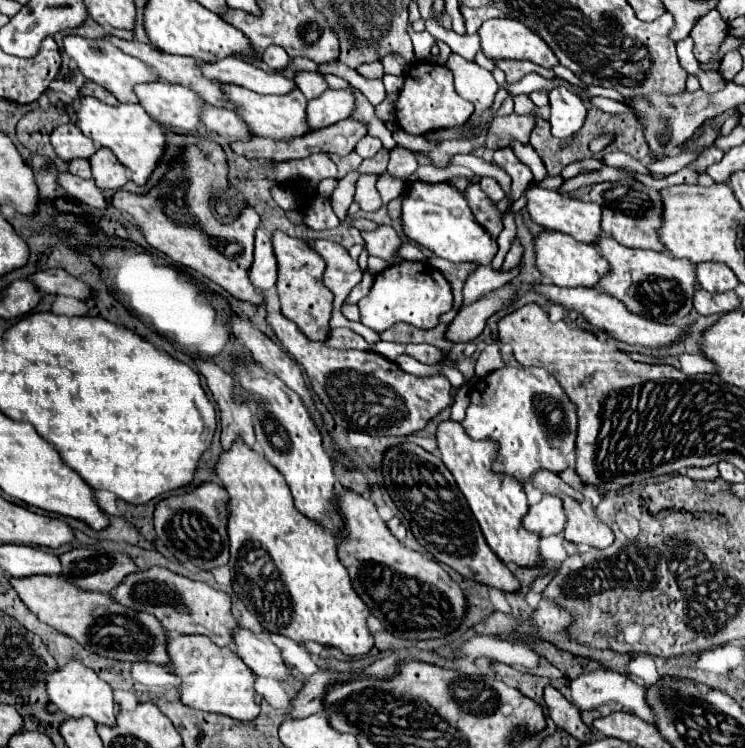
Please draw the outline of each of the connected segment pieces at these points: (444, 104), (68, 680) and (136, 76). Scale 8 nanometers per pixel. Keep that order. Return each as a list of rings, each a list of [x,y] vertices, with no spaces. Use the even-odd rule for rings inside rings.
[[[433,62],[413,64],[409,74],[405,76],[405,84],[399,92],[395,118],[407,134],[425,136],[435,130],[451,128],[463,124],[473,114],[473,104],[463,100],[453,86],[453,72],[447,66],[439,66]]]
[[[73,660],[67,662],[61,668],[55,668],[51,672],[47,672],[45,676],[47,680],[47,694],[49,700],[67,716],[71,718],[83,718],[89,716],[93,718],[97,724],[115,724],[115,714],[113,714],[113,690],[109,688],[109,684],[105,684],[91,668],[83,666],[81,662]]]
[[[65,36],[65,52],[77,62],[79,70],[83,72],[83,76],[99,86],[103,86],[105,90],[109,90],[119,102],[139,102],[133,88],[135,84],[141,82],[157,82],[161,80],[157,76],[157,72],[153,68],[147,68],[147,64],[143,64],[137,58],[131,58],[127,54],[123,54],[117,46],[113,46],[107,38],[101,40],[89,40],[89,38],[81,38],[81,36]]]

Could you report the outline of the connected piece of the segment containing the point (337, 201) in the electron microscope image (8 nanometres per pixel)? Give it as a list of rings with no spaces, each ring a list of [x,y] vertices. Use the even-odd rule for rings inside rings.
[[[357,170],[349,172],[345,178],[339,180],[332,193],[331,205],[341,223],[346,219],[349,206],[354,200],[355,183],[359,177]]]

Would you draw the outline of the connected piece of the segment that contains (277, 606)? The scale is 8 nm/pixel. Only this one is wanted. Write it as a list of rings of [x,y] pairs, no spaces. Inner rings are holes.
[[[235,444],[231,452],[221,452],[215,472],[231,496],[227,526],[231,540],[229,566],[233,570],[233,592],[243,600],[247,610],[259,618],[267,632],[281,634],[297,644],[317,642],[321,646],[339,648],[347,656],[369,654],[375,644],[367,626],[369,608],[353,590],[349,574],[337,558],[337,540],[293,506],[293,496],[281,472],[265,464],[259,452],[243,448],[243,444]]]

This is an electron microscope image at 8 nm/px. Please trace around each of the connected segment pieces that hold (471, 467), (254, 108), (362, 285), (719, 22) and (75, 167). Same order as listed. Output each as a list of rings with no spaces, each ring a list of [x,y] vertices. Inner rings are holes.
[[[441,422],[437,428],[437,444],[441,460],[451,470],[457,486],[461,488],[475,520],[481,526],[481,532],[489,548],[497,554],[503,564],[517,564],[521,568],[539,568],[543,558],[539,552],[539,536],[527,532],[521,524],[523,516],[529,512],[529,504],[523,492],[523,486],[509,476],[495,476],[491,472],[491,444],[471,440],[459,422]]]
[[[223,84],[223,92],[227,92],[227,96],[231,96],[231,100],[235,100],[235,106],[237,106],[235,112],[239,116],[243,116],[243,120],[247,120],[247,124],[251,126],[255,136],[285,142],[285,140],[311,132],[311,126],[307,124],[307,112],[305,112],[307,98],[299,92],[299,88],[295,92],[291,92],[291,96],[259,96],[257,92],[247,92],[247,88]]]
[[[365,272],[363,274],[363,280],[351,290],[351,294],[347,296],[347,300],[345,302],[351,302],[351,304],[357,304],[361,298],[365,298],[367,294],[369,294],[369,290],[371,290],[371,284],[373,284],[373,276],[369,274],[369,272]]]
[[[711,10],[699,22],[701,24],[697,24],[693,28],[693,42],[695,42],[693,54],[695,54],[695,58],[699,62],[709,62],[711,58],[715,58],[721,42],[729,34],[729,26],[727,26],[727,22],[721,18],[721,14],[717,10]]]
[[[75,158],[69,162],[69,172],[79,176],[79,178],[91,178],[91,166],[89,166],[89,160],[83,160],[83,158]]]

